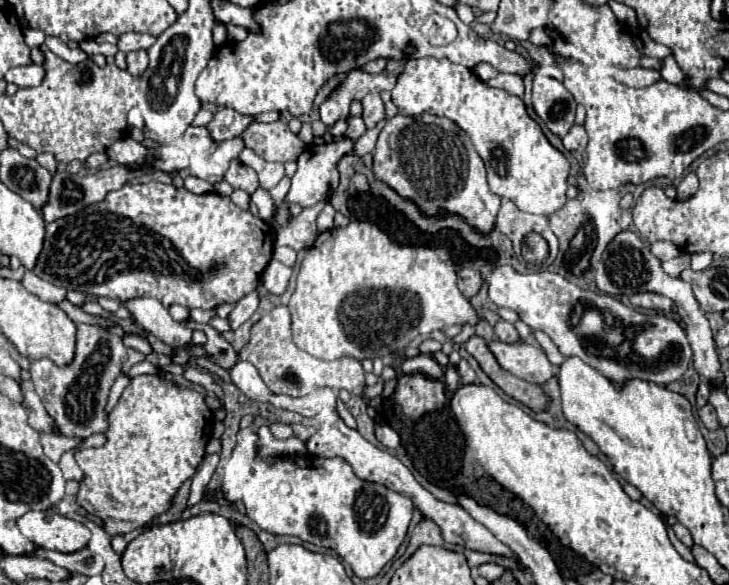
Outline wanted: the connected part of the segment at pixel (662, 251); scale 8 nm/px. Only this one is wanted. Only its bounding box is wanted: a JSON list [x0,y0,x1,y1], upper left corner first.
[651,241,681,261]

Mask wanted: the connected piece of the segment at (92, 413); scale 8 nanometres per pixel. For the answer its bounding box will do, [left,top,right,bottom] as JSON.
[30,325,126,439]

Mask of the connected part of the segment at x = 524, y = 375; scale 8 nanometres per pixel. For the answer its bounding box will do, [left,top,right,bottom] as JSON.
[488,341,552,385]

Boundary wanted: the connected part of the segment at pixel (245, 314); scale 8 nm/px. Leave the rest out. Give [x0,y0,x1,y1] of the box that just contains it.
[228,291,258,329]

